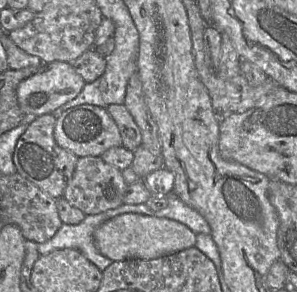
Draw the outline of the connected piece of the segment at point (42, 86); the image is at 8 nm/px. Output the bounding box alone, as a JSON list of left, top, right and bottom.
[17,61,86,118]

